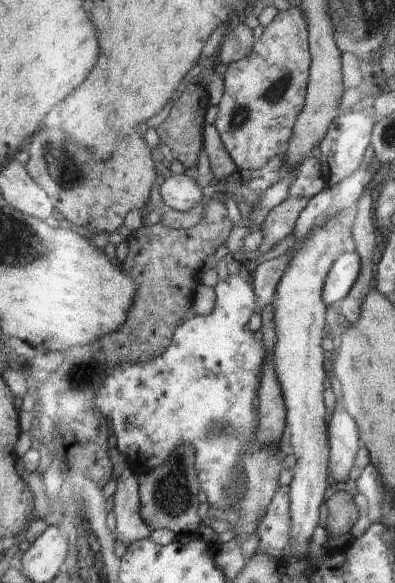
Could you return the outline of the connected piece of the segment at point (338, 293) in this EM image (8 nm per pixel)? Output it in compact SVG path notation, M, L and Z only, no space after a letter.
M343 250L333 261L323 285L322 299L326 306L339 304L353 288L360 272L360 254L356 250Z

